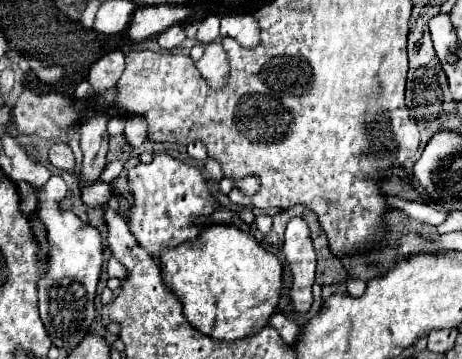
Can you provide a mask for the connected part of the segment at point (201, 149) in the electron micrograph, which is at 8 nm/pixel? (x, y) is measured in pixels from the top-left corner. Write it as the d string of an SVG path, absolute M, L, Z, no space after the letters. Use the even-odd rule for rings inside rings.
M191 142L191 144L187 146L187 154L189 154L197 164L205 164L205 160L207 160L207 150L205 150L205 146L203 146L201 142Z

